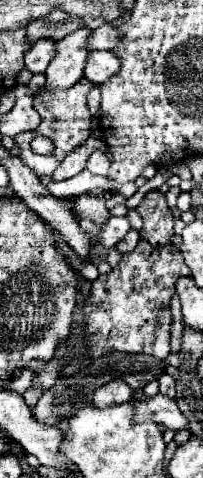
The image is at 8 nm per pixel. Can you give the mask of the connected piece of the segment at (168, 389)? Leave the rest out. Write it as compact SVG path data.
M162 373L160 375L160 379L158 379L158 383L160 383L160 393L164 393L164 395L168 395L168 397L176 397L176 389L174 389L174 379L168 375L168 373Z

